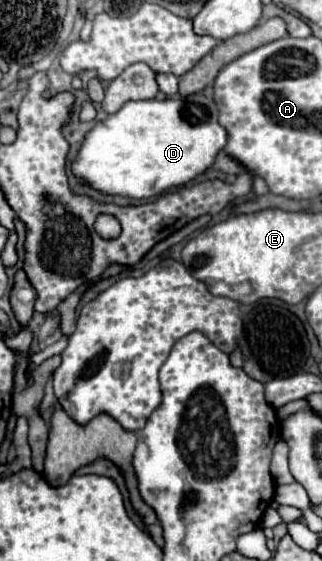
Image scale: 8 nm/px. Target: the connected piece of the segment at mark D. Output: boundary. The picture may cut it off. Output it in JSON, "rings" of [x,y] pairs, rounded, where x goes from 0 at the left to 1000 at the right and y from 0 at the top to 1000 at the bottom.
{"rings":[[[630,168],[394,182],[264,239],[220,307],[314,346],[438,357],[593,324],[661,292],[699,253],[705,232],[674,217],[674,189]]]}

